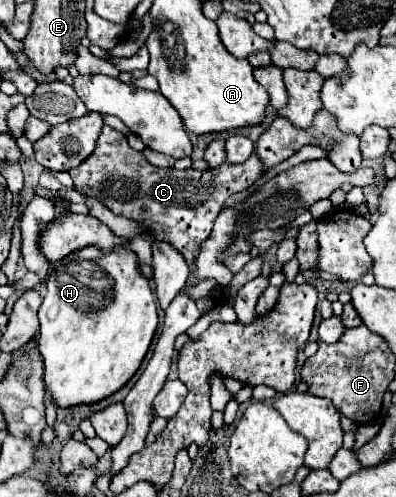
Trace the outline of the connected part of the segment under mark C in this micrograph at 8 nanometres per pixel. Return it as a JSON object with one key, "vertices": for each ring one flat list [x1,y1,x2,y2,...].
{"vertices":[[103,125,95,151,79,167,73,167,69,175,81,195,103,201,115,215,145,223,155,237,163,237,175,245,191,267,191,261,199,253,199,245,211,233,213,221,223,203,229,195,247,191,253,183,257,183,263,171,265,169,255,155,241,165,223,163,221,167,209,171,197,171,193,167,183,171,159,169,151,165,141,151,131,149,123,133]]}

